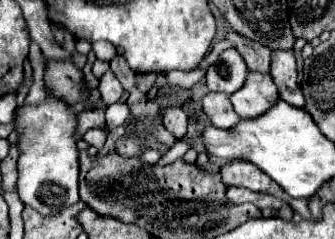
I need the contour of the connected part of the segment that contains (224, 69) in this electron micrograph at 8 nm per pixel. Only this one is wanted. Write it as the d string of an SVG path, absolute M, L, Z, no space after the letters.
M229 48L229 50L223 50L217 62L207 68L205 82L209 90L233 94L245 82L245 72L247 72L247 66L241 60L239 52L235 52L235 48Z

